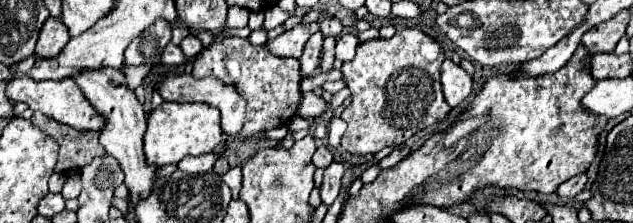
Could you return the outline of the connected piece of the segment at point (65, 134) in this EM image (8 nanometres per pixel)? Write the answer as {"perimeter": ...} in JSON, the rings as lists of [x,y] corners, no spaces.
{"perimeter":[[[33,112],[31,122],[33,122],[33,126],[37,126],[43,132],[47,132],[49,136],[53,136],[55,142],[59,144],[59,148],[61,148],[59,162],[55,166],[55,172],[67,174],[73,168],[83,168],[97,154],[103,154],[105,152],[103,146],[99,144],[99,132],[79,134],[71,126],[53,122],[51,118],[47,118],[41,112]]]}

